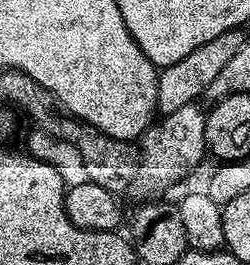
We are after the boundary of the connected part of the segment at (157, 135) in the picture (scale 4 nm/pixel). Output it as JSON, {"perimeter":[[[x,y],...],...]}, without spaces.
{"perimeter":[[[199,103],[195,104],[187,104],[186,106],[182,106],[182,110],[174,110],[173,112],[161,115],[159,119],[151,124],[148,127],[148,131],[144,133],[142,137],[142,143],[144,143],[144,156],[142,152],[142,163],[139,165],[138,168],[138,176],[139,179],[142,181],[144,179],[144,184],[148,188],[164,188],[167,184],[176,184],[179,182],[180,179],[183,178],[184,175],[187,174],[188,171],[191,170],[192,167],[195,166],[196,163],[199,162],[203,156],[206,156],[206,149],[204,147],[204,143],[206,142],[206,126],[204,125],[204,117],[206,115],[205,109]]]}

